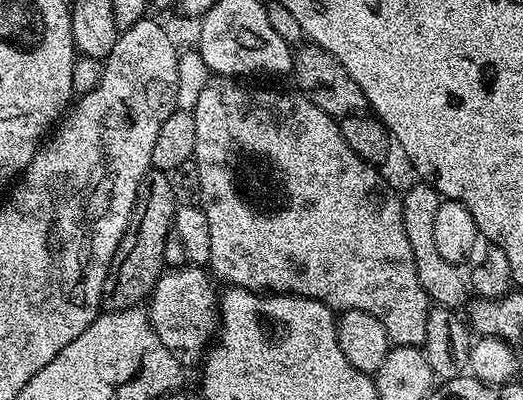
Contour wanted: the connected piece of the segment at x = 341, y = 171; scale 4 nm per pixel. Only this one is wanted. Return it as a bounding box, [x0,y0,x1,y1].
[193,78,433,348]

